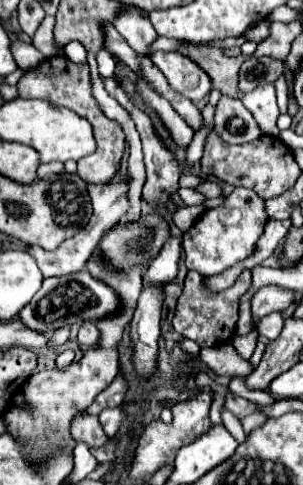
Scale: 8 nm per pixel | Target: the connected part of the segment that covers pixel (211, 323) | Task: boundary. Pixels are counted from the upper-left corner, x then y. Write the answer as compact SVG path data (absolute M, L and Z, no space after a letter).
M249 270L243 271L232 287L219 293L209 291L205 287L205 279L198 272L188 271L179 303L175 307L175 331L185 339L195 341L199 347L213 347L217 343L225 343L235 335L239 297L244 295L250 286Z

